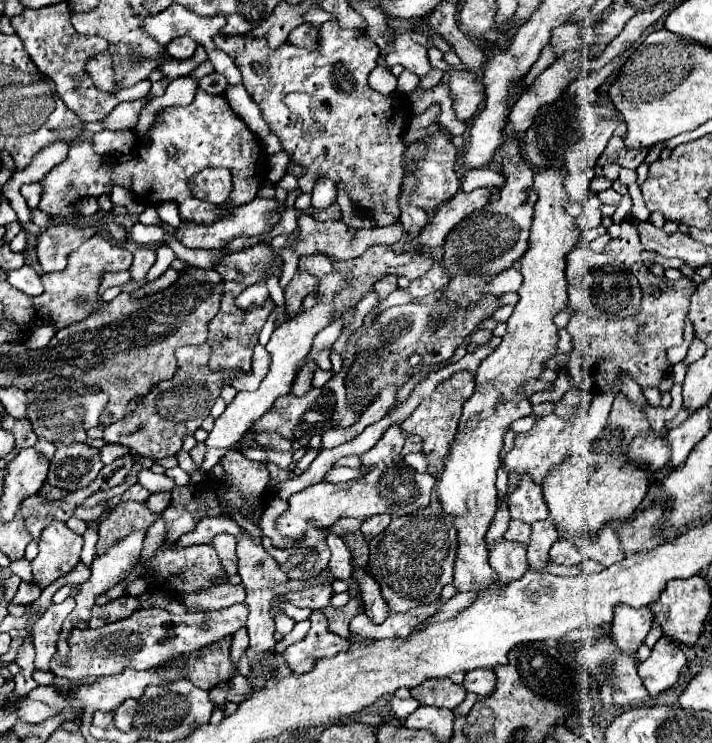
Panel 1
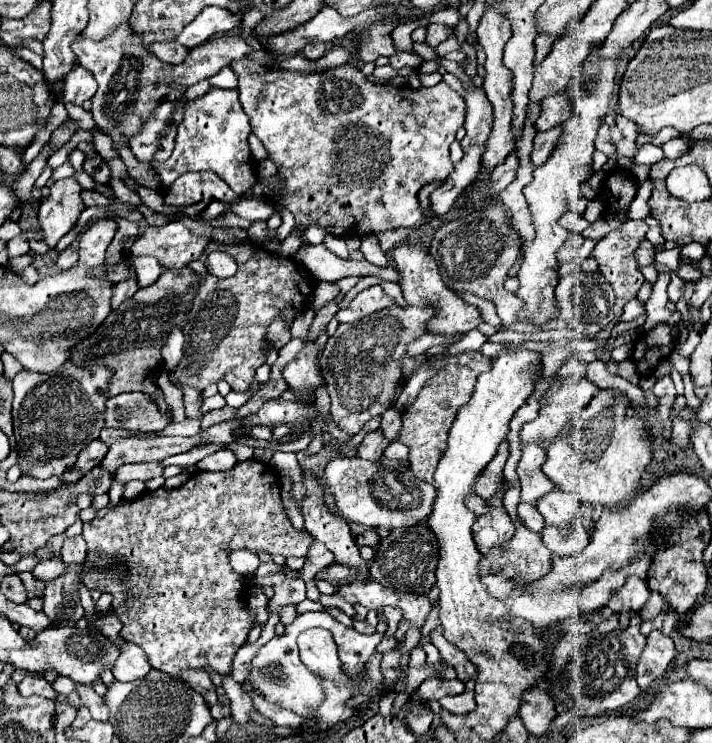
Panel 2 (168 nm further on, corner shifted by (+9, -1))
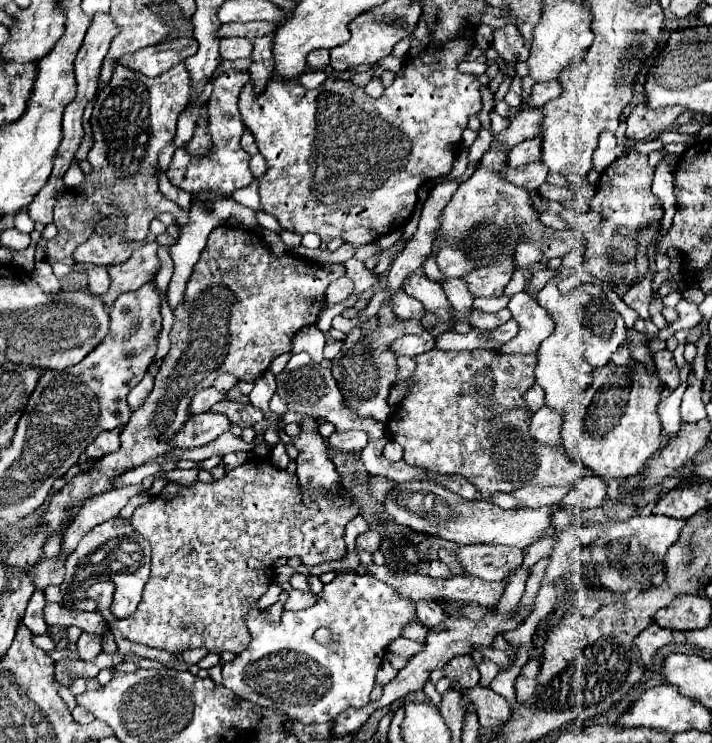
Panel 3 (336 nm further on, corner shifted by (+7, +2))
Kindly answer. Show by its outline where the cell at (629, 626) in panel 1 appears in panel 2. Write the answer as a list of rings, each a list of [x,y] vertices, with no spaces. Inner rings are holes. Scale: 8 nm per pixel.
[[[634,577],[634,579],[628,579],[614,595],[612,599],[608,601],[608,609],[618,615],[620,619],[620,627],[626,629],[632,615],[636,615],[648,601],[650,597],[650,591],[646,587],[646,581]]]

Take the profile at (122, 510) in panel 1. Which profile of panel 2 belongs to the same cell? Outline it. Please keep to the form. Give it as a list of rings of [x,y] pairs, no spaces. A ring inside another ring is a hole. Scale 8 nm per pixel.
[[[238,461],[230,471],[216,471],[216,473],[208,473],[208,471],[198,471],[194,473],[196,477],[190,477],[182,487],[178,489],[156,489],[156,491],[146,491],[144,495],[140,495],[138,499],[134,501],[124,501],[124,503],[118,503],[116,507],[112,507],[112,511],[108,511],[104,517],[98,517],[94,521],[86,521],[84,527],[82,527],[82,537],[86,541],[86,563],[88,563],[88,571],[82,571],[82,581],[88,589],[98,589],[98,591],[106,591],[114,597],[112,601],[112,609],[116,609],[122,617],[122,631],[120,631],[120,637],[126,639],[126,641],[132,641],[136,645],[140,645],[144,649],[144,653],[148,655],[150,659],[150,665],[162,673],[168,673],[172,677],[180,677],[182,671],[186,669],[212,669],[216,671],[220,677],[226,677],[230,675],[232,671],[232,659],[236,655],[236,651],[240,649],[240,645],[246,641],[246,635],[248,631],[252,629],[252,615],[248,613],[246,609],[246,597],[248,597],[248,587],[242,583],[242,577],[238,577],[238,573],[234,573],[228,565],[228,553],[236,547],[244,547],[244,549],[250,549],[250,551],[266,551],[266,553],[278,553],[278,555],[284,555],[284,557],[306,557],[306,551],[310,547],[310,535],[308,533],[300,533],[292,527],[290,519],[286,517],[284,513],[284,507],[282,507],[282,501],[280,501],[280,477],[278,477],[278,471],[274,473],[268,465],[260,463],[260,461]],[[102,555],[116,555],[114,559],[118,559],[122,555],[122,565],[126,567],[126,575],[120,577],[116,569],[110,569],[118,563],[106,563],[102,567],[98,567],[98,559]]]

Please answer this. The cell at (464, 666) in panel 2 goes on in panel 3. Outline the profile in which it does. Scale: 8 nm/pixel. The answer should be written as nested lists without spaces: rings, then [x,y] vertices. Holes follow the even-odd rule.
[[[420,600],[416,604],[416,612],[418,612],[418,620],[430,630],[438,628],[446,618],[442,606],[438,602],[434,602],[434,600]]]

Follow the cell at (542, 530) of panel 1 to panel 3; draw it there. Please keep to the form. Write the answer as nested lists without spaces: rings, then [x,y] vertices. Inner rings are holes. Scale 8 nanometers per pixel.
[[[494,492],[490,496],[490,502],[496,504],[496,506],[500,506],[500,508],[520,508],[520,504],[516,500],[512,500],[510,494],[502,494],[502,492],[498,492],[498,494]]]

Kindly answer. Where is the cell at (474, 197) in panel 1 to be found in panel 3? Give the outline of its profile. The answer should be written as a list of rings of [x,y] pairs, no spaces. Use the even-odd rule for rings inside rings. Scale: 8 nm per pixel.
[[[542,136],[532,138],[532,140],[524,140],[518,146],[514,146],[512,152],[508,154],[508,166],[518,168],[518,166],[526,166],[530,162],[538,162],[540,150],[542,150]]]

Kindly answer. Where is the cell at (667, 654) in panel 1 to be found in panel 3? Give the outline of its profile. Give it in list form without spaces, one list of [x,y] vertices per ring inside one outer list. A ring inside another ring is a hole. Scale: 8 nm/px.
[[[652,624],[648,626],[640,636],[636,636],[634,644],[638,646],[640,650],[640,656],[642,656],[642,662],[646,666],[652,664],[652,656],[656,654],[658,648],[666,646],[672,642],[672,632],[668,628],[660,628],[658,624]]]

